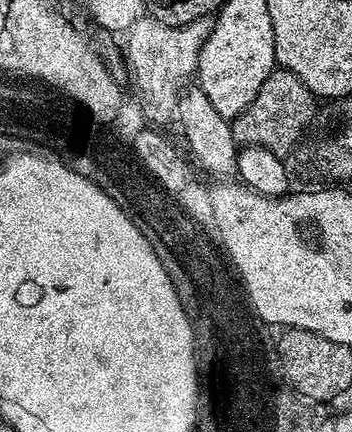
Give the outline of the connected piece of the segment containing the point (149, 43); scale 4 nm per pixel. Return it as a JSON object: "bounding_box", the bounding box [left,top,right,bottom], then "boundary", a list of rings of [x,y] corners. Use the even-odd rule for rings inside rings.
{"bounding_box":[123,17,213,121],"boundary":[[[143,17],[134,27],[129,28],[129,44],[123,47],[127,71],[133,74],[133,83],[137,86],[146,109],[155,118],[165,121],[176,112],[177,96],[183,85],[194,78],[199,61],[199,49],[203,49],[203,41],[207,41],[212,31],[213,19],[209,17],[196,19],[178,27],[160,23],[152,17]]]}

